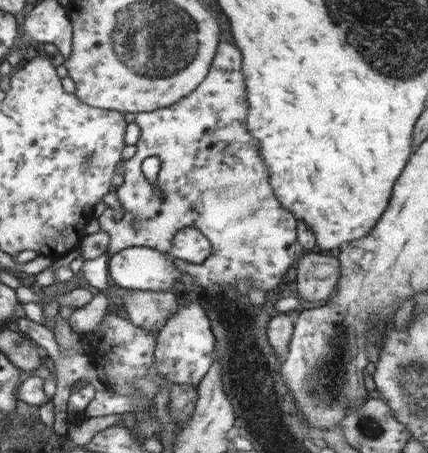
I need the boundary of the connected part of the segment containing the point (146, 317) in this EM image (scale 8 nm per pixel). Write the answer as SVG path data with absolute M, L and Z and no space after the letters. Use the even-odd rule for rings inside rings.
M128 289L121 304L134 326L157 334L167 318L181 303L176 294L166 291L145 291Z

